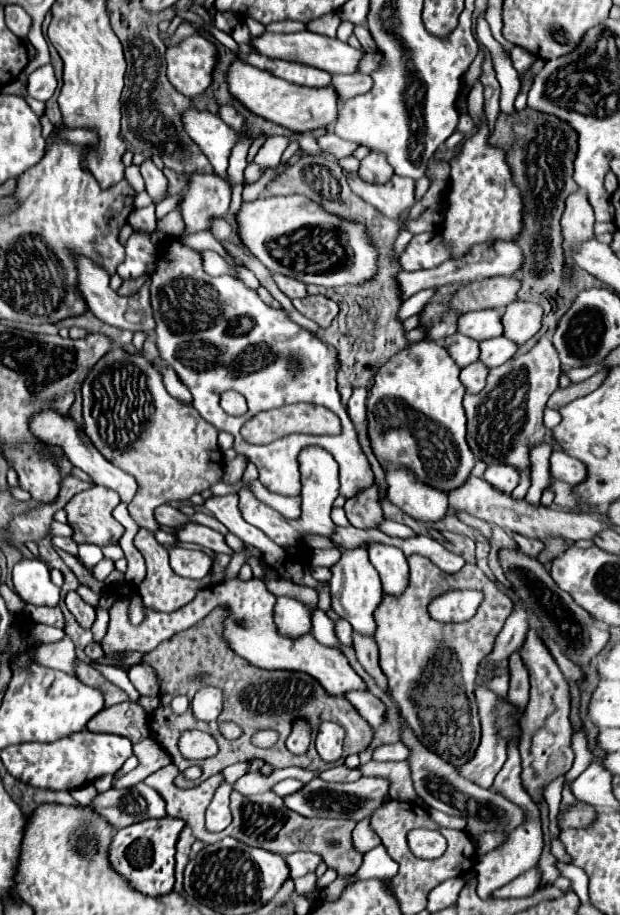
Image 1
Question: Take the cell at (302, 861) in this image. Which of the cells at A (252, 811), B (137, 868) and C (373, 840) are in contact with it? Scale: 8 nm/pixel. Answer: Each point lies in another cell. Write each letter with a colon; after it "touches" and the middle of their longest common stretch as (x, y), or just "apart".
A: touches (308, 851)
B: apart
C: apart

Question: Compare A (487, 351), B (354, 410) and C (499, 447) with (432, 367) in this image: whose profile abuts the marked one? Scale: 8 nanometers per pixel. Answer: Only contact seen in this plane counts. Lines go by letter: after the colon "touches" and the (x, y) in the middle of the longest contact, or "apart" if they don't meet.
A: apart
B: touches (365, 405)
C: touches (465, 427)

